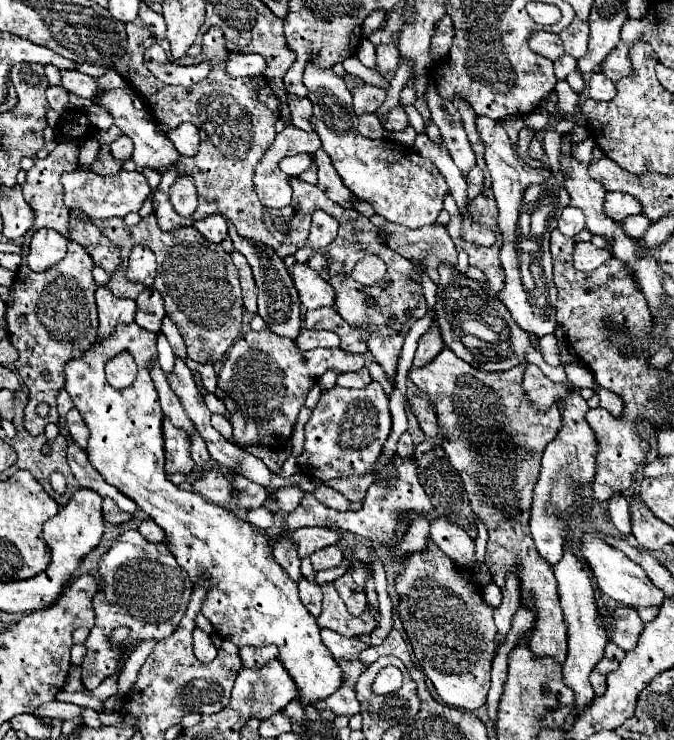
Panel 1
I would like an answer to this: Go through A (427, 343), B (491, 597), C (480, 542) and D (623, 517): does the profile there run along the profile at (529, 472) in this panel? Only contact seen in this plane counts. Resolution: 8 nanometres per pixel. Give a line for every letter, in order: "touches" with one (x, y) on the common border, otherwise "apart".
A: touches (430, 362)
B: touches (496, 585)
C: touches (487, 538)
D: apart

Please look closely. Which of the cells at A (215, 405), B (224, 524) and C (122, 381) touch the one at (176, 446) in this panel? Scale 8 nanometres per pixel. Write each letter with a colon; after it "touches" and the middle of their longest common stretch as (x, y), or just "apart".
A: apart
B: touches (164, 447)
C: apart

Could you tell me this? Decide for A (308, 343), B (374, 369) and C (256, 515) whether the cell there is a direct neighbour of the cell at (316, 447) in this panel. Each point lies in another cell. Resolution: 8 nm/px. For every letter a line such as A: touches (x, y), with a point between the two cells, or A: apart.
A: apart
B: touches (382, 387)
C: apart

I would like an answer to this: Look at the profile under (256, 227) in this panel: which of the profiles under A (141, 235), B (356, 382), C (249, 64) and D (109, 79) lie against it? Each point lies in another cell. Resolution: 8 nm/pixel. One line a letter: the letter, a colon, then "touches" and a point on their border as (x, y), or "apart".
A: touches (172, 228)
B: apart
C: touches (236, 76)
D: touches (121, 76)

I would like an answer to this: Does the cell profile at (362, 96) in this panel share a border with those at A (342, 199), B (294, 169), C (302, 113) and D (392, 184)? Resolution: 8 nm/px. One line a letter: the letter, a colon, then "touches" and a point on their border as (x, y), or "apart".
A: apart
B: apart
C: apart
D: touches (352, 103)

